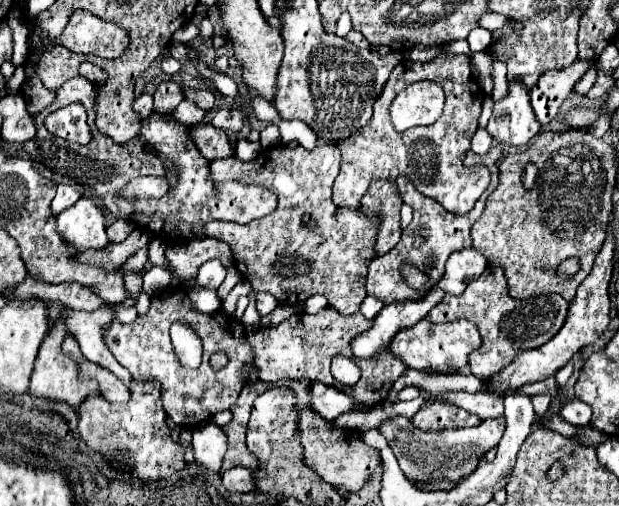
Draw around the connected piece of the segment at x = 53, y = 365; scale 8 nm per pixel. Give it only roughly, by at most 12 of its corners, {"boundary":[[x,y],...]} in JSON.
{"boundary":[[52,323],[34,365],[30,395],[74,411],[98,397],[96,381],[80,381],[60,345],[68,329]]}

